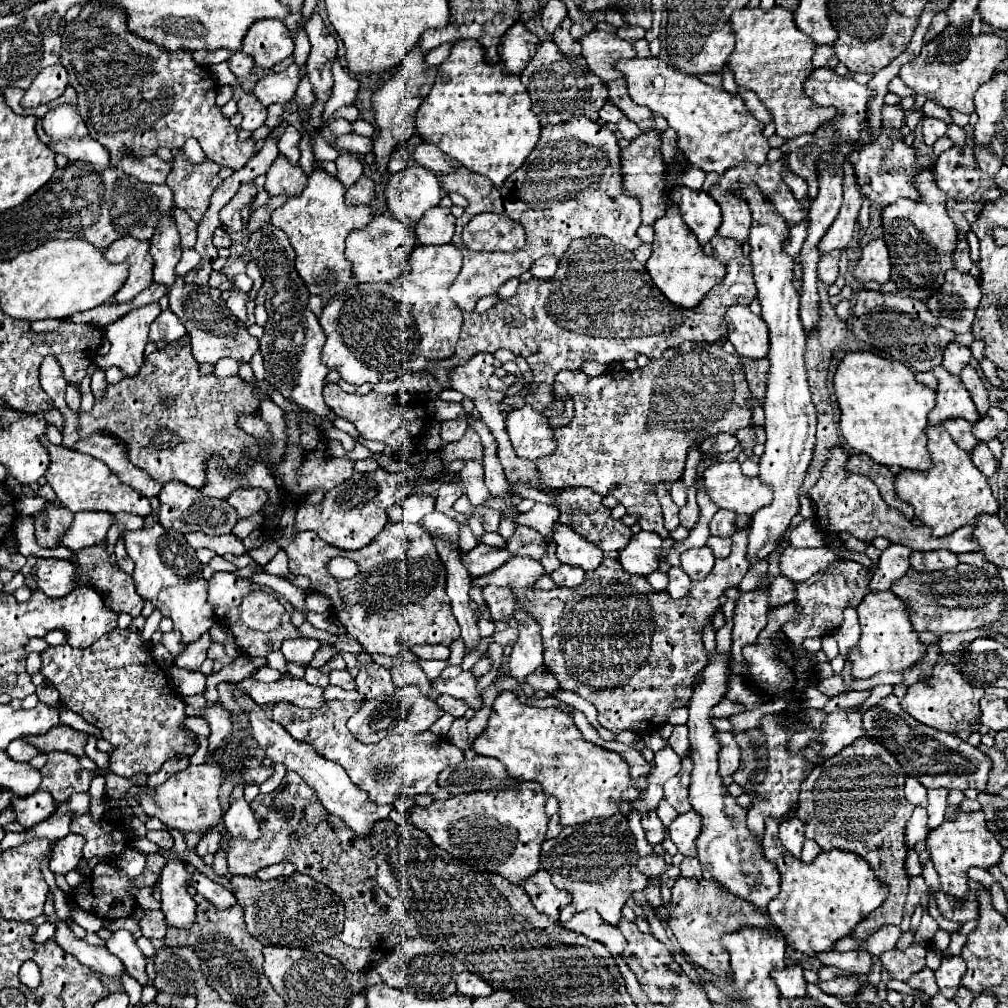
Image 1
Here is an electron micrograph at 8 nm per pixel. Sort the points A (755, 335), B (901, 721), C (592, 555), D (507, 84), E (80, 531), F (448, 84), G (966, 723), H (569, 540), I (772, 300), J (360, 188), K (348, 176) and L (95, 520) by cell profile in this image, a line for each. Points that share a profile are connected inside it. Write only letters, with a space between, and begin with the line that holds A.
A
B
C H
D F
E L
G
I
J
K

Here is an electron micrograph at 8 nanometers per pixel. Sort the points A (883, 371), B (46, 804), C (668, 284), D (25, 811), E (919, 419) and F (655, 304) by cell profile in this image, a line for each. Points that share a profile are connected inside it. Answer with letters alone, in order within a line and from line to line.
A E
B D
C
F

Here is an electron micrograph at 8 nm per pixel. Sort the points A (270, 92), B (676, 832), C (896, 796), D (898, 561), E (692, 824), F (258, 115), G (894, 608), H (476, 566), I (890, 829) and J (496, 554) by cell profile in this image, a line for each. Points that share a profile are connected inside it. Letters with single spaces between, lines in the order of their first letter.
A
B E
C I
D
F
G
H J

